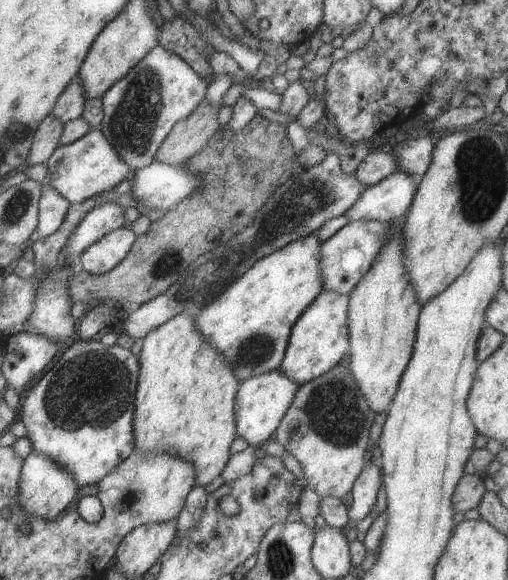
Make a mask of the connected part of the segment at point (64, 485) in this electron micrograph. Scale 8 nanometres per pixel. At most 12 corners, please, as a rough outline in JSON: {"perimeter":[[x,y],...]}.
{"perimeter":[[30,452],[16,499],[24,513],[52,521],[77,494],[51,459]]}

